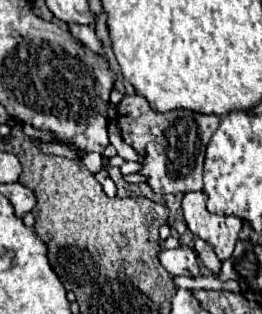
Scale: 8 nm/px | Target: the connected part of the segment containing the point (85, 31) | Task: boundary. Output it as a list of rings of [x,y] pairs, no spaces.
[[[69,23],[69,31],[73,33],[73,37],[77,37],[83,45],[87,45],[91,51],[103,55],[103,49],[101,49],[101,43],[95,35],[95,31],[89,27],[89,25],[79,25],[79,23]]]

